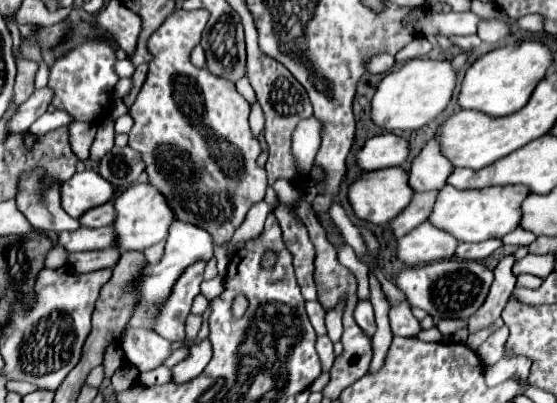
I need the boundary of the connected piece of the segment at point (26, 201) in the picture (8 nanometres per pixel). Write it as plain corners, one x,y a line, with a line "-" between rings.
24,173
20,191
16,197
18,209
24,213
24,217
30,221
30,225
36,231
44,233
62,233
62,231
76,231
80,227
78,219
72,219
66,215
66,211
60,207
58,197
58,185
52,183
48,189
42,191
40,185
42,173

